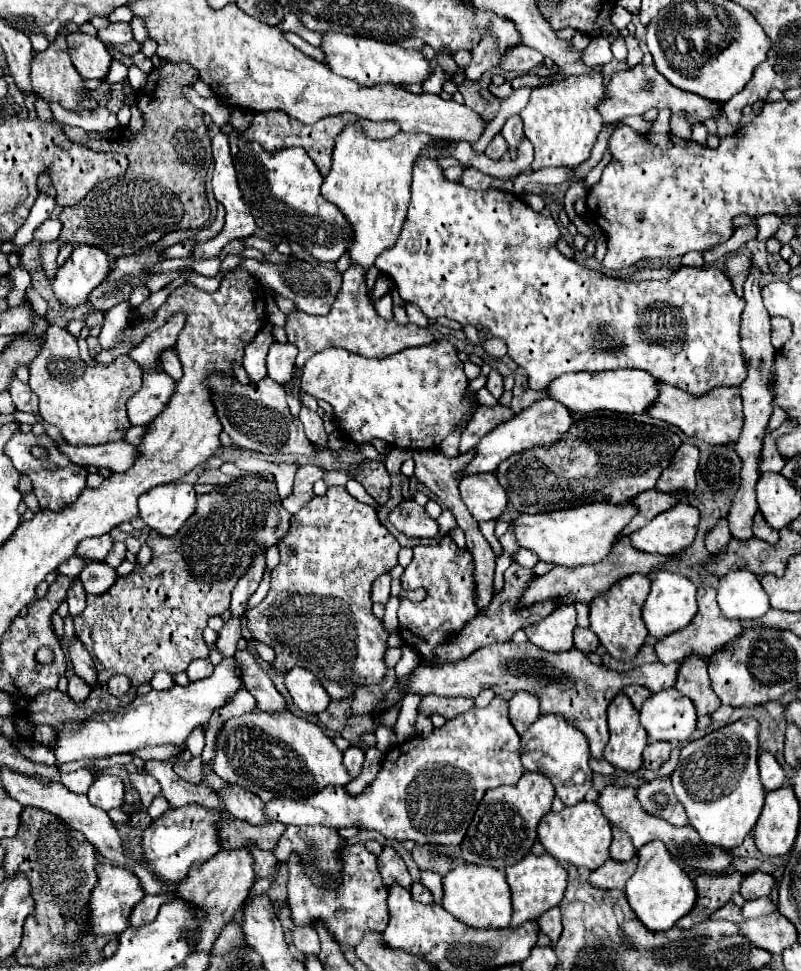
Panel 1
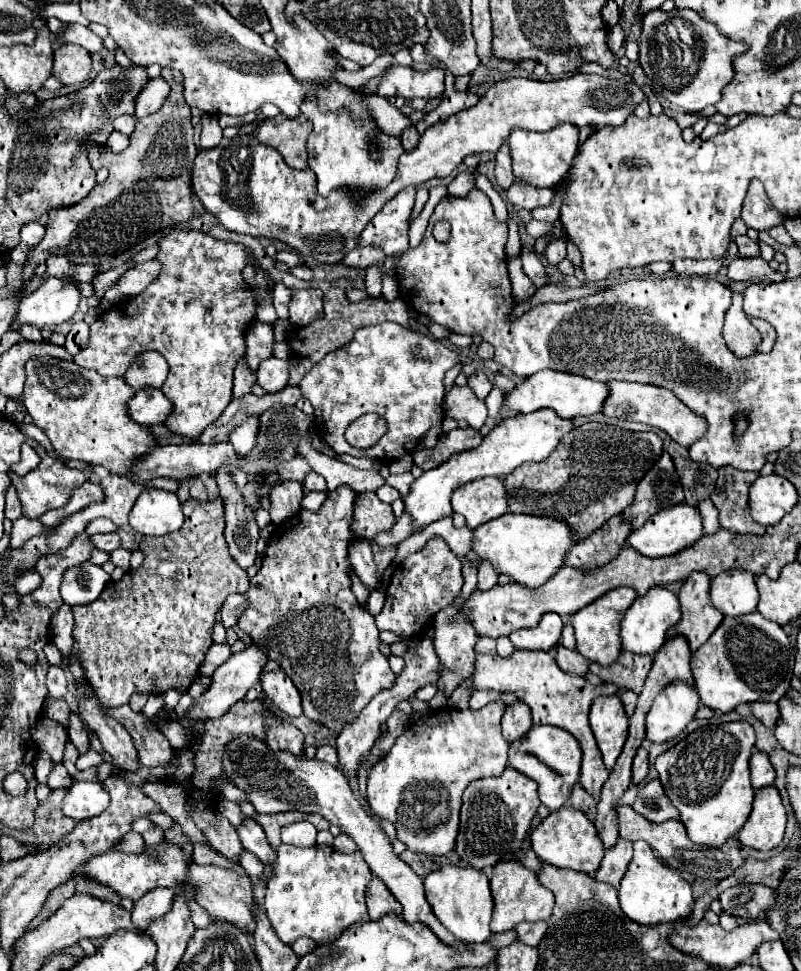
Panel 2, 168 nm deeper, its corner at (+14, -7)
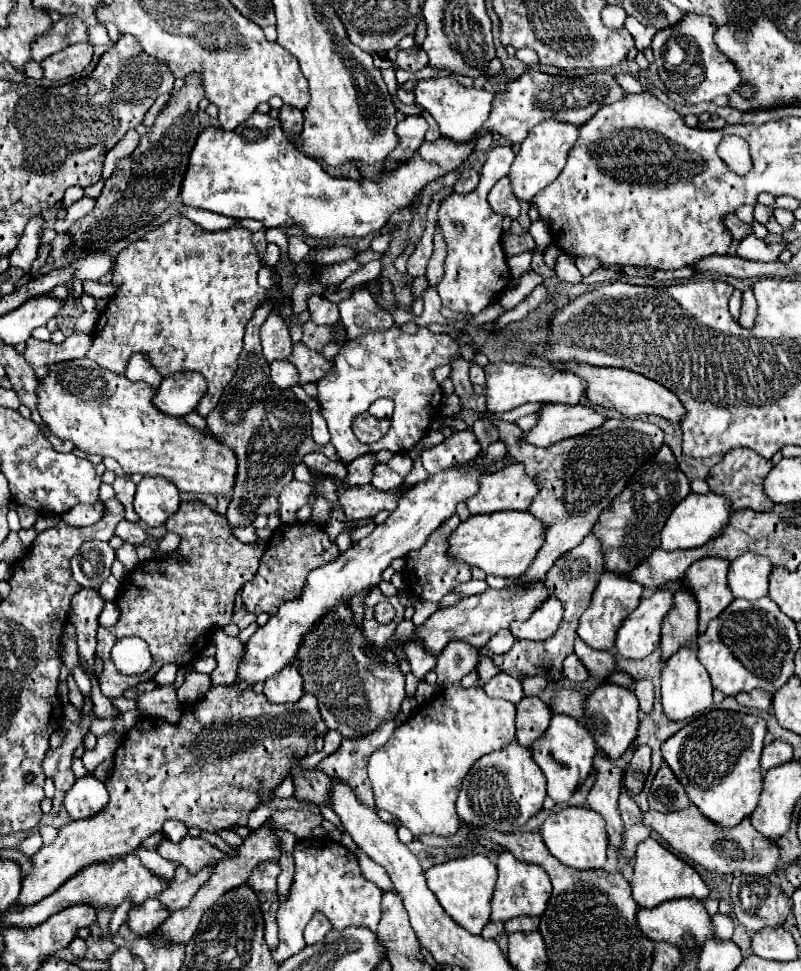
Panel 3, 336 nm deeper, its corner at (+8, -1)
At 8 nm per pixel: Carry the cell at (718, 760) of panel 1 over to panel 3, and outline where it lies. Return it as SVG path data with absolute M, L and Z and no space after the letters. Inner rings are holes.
M710 710L668 738L662 744L662 758L702 816L720 828L730 828L750 816L758 804L762 790L760 752L764 736L766 722L760 716Z

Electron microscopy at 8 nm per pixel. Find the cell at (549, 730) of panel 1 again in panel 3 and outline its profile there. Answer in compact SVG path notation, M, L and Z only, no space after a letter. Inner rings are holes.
M556 714L552 716L552 722L548 730L544 732L544 736L532 742L530 750L532 750L534 762L540 766L540 770L544 772L548 780L548 796L556 804L562 804L570 800L570 796L578 790L578 786L592 772L592 758L596 756L596 742L592 734L580 722L576 722L574 718Z

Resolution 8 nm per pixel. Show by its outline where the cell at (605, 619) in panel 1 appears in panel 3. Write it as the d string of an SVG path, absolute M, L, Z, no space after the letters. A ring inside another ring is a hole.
M602 574L594 594L592 594L592 604L586 610L586 614L580 618L580 628L578 628L578 636L596 650L606 650L612 652L614 650L614 640L616 640L616 632L622 626L624 618L638 606L640 596L642 596L642 586L636 586L636 582L628 582L628 578L624 578L622 574Z

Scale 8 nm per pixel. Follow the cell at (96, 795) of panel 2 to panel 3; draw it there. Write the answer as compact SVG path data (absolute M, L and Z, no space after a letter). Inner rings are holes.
M92 774L78 778L64 798L64 808L72 820L90 818L92 814L98 814L106 804L108 804L108 790L104 782Z

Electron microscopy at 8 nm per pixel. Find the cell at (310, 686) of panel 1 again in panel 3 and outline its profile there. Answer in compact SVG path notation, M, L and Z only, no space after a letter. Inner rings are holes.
M288 664L278 674L268 678L268 682L264 682L264 696L270 702L298 702L304 696L298 668Z

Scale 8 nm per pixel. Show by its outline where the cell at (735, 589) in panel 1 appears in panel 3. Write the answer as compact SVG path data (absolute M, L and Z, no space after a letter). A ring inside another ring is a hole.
M742 554L728 568L728 588L732 590L734 598L744 600L758 600L768 594L768 576L772 572L772 564L768 558L758 554Z

